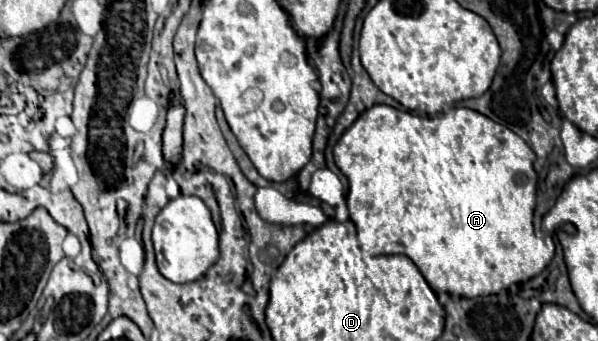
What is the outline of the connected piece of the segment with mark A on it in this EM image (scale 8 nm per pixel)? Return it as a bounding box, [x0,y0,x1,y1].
[334,104,554,298]

